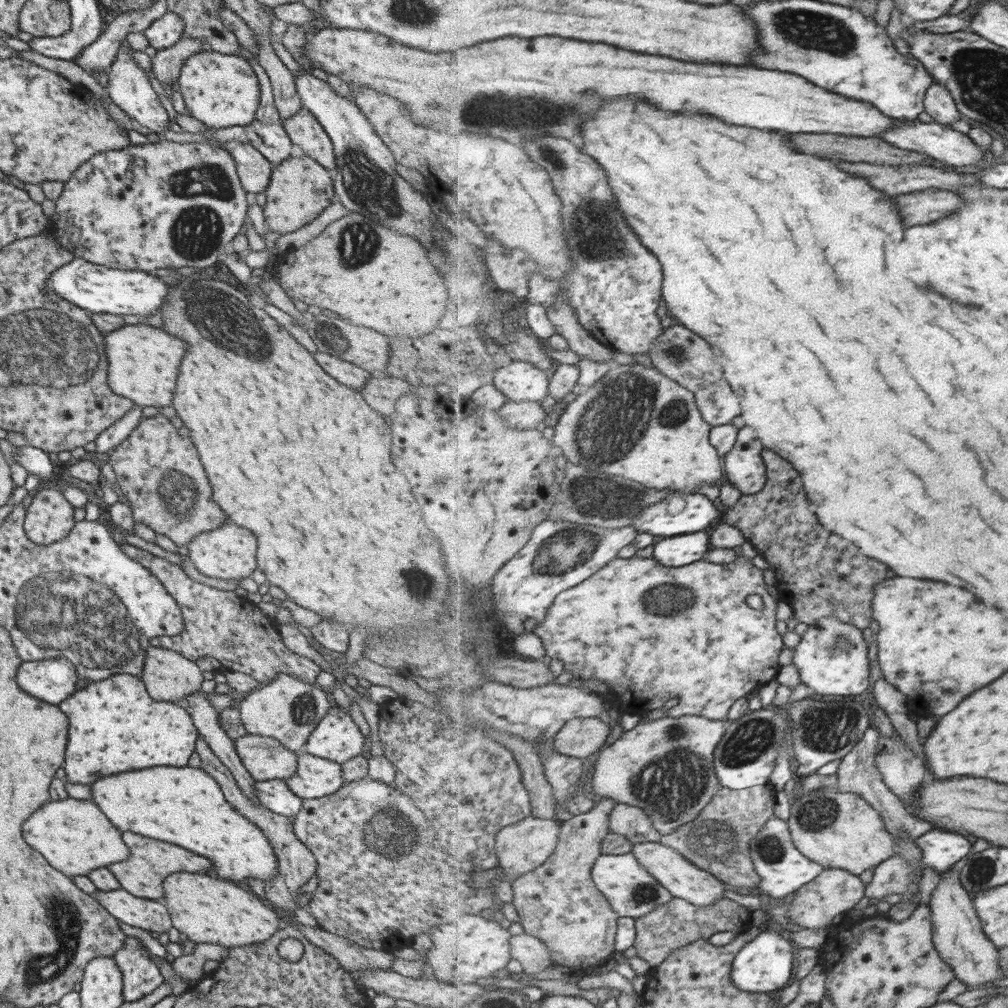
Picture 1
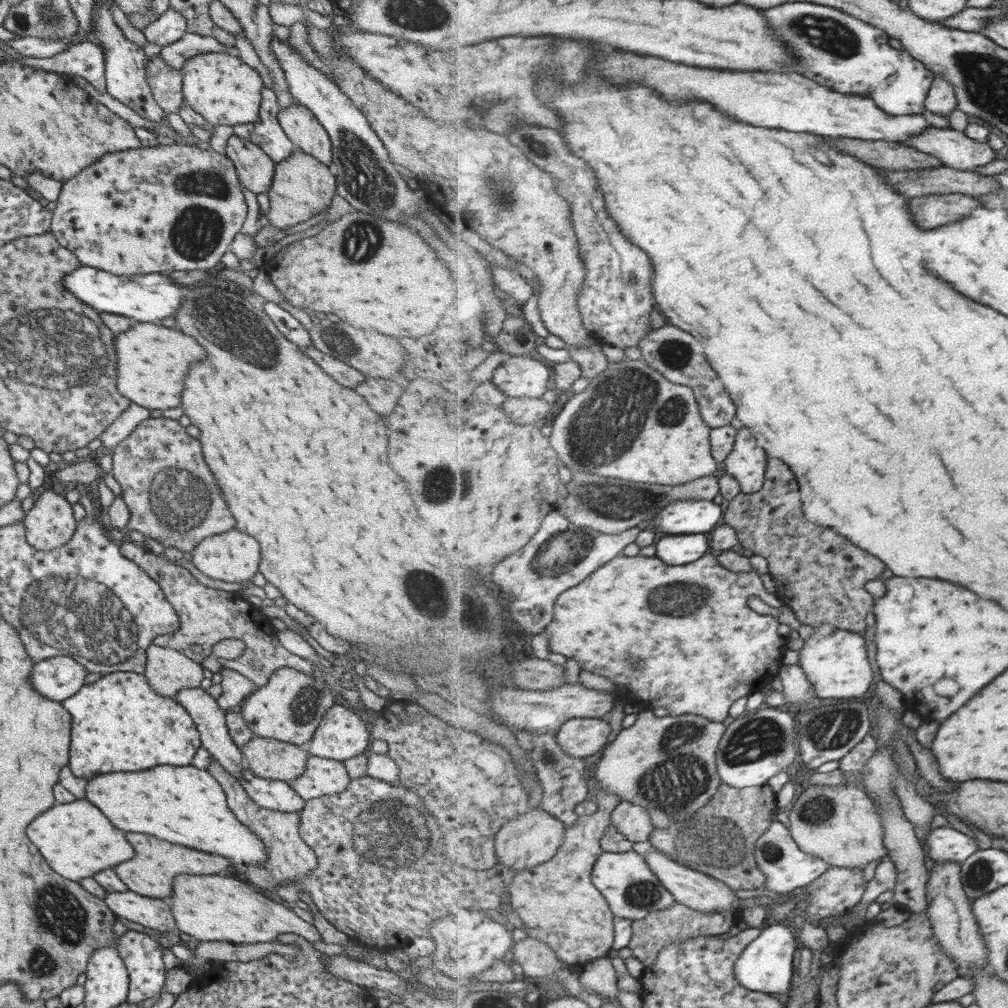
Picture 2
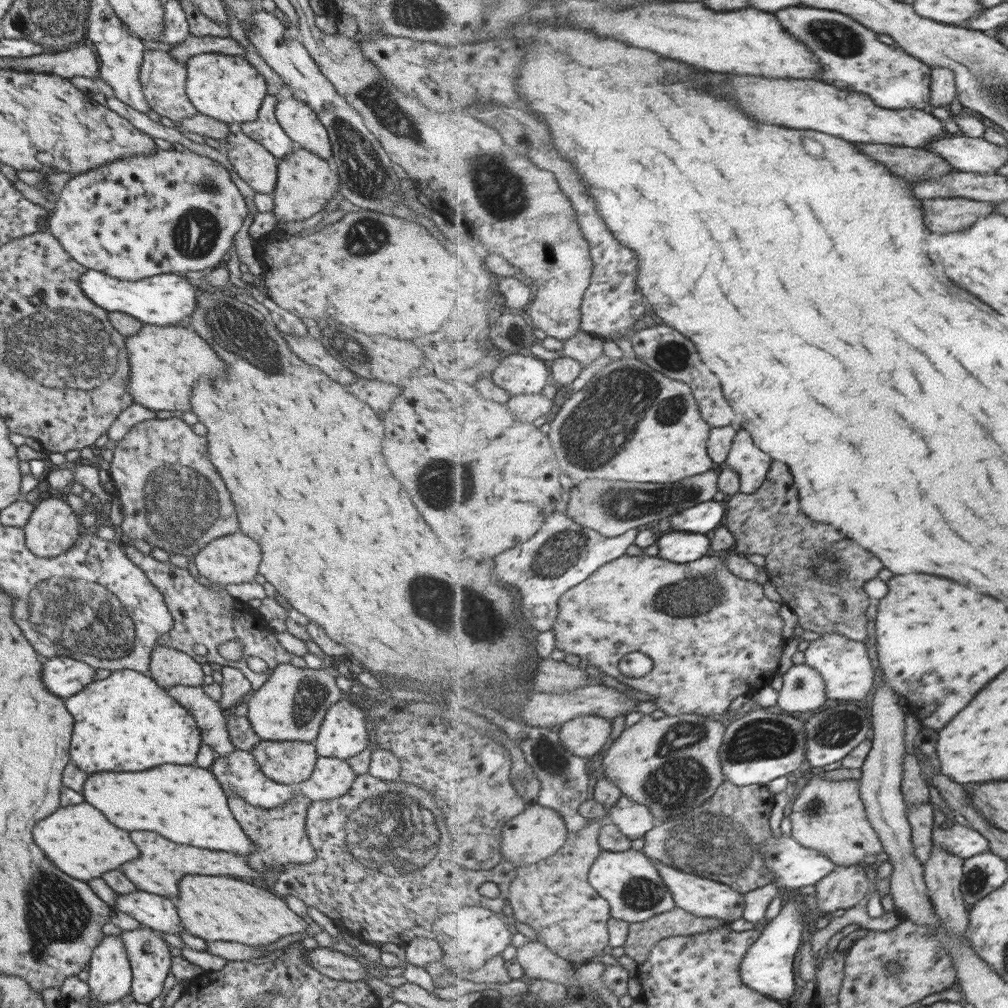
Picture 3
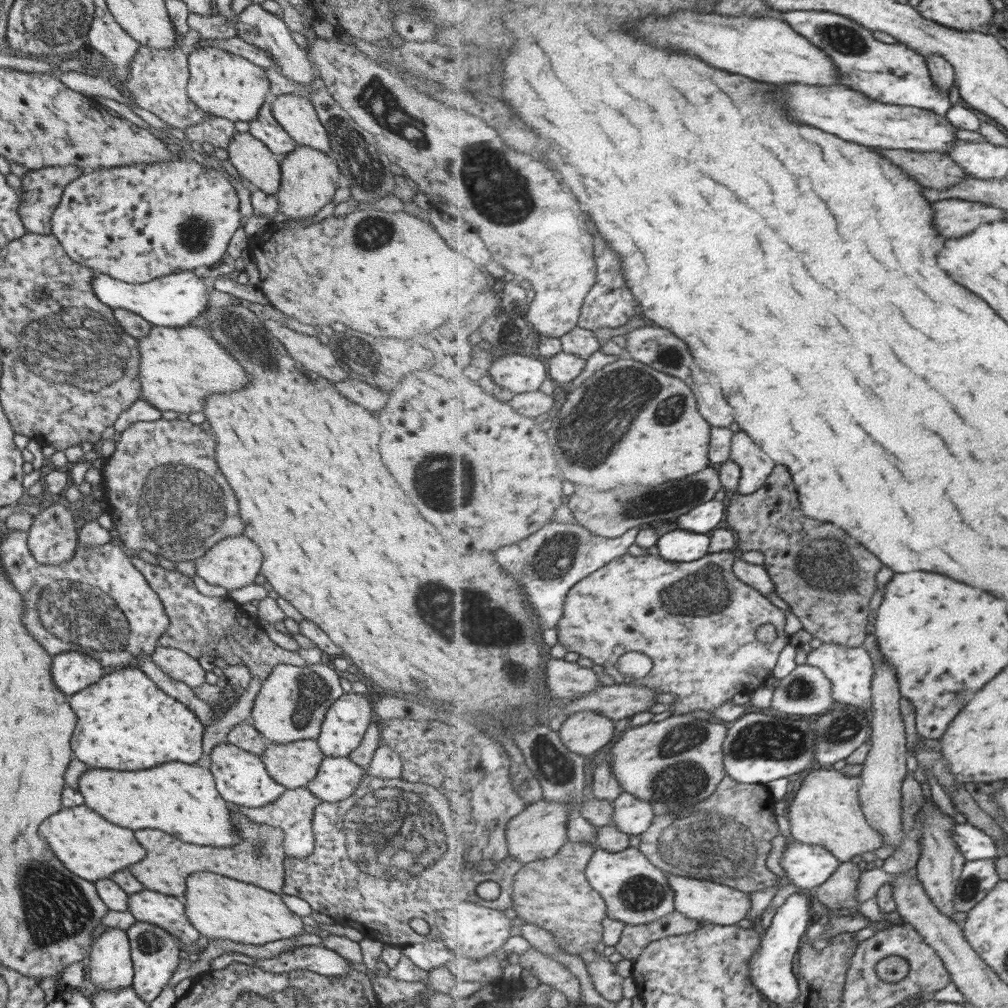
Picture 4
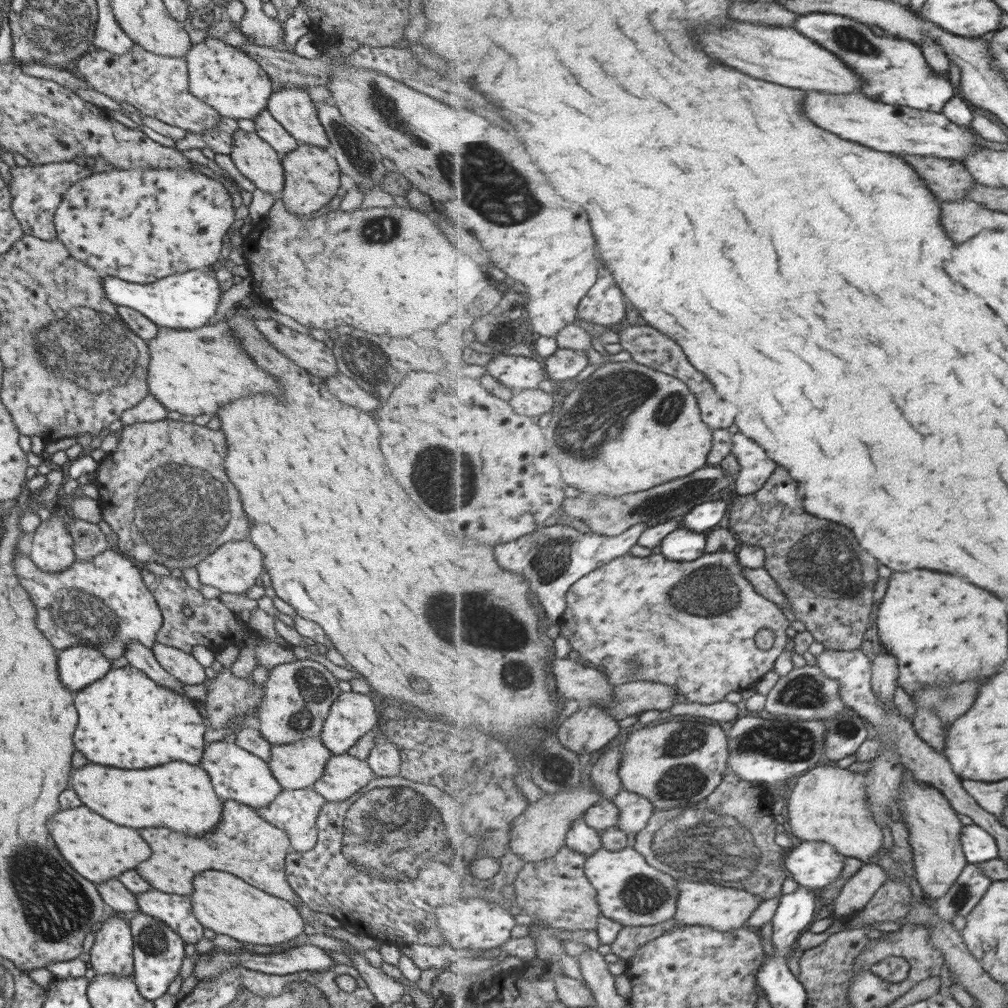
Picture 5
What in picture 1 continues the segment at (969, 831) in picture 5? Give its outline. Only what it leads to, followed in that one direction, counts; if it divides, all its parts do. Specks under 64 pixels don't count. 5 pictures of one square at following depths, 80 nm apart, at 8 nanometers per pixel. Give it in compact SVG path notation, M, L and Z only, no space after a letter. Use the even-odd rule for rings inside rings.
M931 830L916 842L921 848L923 868L931 868L939 875L949 872L965 856L969 858L969 852L973 848L973 844L965 836L947 830Z

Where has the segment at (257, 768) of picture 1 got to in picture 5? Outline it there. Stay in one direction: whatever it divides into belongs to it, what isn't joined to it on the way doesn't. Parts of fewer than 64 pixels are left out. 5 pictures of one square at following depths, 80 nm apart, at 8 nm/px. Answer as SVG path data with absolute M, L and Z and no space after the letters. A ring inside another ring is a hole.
M307 737L289 744L270 745L266 763L283 789L295 790L311 786L323 774L331 755L319 738Z

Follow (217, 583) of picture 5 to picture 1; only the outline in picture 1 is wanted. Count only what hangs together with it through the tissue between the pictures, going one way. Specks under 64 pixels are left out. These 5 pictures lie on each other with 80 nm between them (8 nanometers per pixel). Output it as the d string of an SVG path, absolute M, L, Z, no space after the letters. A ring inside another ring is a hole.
M224 524L215 530L208 530L194 536L186 545L187 556L193 566L203 575L221 580L247 578L256 567L256 542L249 530L233 524Z

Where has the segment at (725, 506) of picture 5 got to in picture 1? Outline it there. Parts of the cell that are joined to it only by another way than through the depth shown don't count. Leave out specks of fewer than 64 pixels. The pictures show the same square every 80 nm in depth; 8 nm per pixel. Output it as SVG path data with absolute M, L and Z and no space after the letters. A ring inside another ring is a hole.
M675 492L669 497L665 497L665 500L659 502L659 504L655 503L653 506L639 510L635 514L635 518L632 525L635 525L639 532L648 532L665 538L707 530L719 518L719 510L711 502L711 499L703 494Z

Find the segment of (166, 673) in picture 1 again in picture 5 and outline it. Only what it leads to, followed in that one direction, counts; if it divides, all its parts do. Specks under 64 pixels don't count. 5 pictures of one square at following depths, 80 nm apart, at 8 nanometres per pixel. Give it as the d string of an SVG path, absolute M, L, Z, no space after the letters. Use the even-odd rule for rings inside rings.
M157 640L152 643L150 649L159 666L179 682L183 684L199 684L206 679L203 667L189 653L159 643Z

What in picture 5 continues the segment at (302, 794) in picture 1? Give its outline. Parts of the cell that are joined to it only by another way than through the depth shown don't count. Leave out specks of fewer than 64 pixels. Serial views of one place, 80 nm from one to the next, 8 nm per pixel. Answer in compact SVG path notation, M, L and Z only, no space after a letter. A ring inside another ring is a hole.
M347 753L332 754L324 766L323 774L311 788L326 801L339 802L353 796L374 776L366 761Z

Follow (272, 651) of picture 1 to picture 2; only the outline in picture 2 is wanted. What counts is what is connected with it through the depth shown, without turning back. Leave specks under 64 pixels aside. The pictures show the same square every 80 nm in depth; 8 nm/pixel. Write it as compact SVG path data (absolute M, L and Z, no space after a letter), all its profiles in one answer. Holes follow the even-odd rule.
M119 543L120 553L134 562L141 570L144 570L149 577L156 582L165 600L173 607L177 615L179 626L173 634L155 636L151 643L153 645L167 647L193 660L201 663L211 652L211 646L223 638L239 638L245 642L245 654L237 660L218 660L225 669L231 669L242 674L245 678L256 686L263 686L274 670L281 667L291 667L303 674L312 675L311 662L291 654L286 648L283 648L276 637L276 630L270 623L270 618L263 615L261 610L247 603L246 599L241 598L235 592L226 592L219 589L213 589L201 585L192 575L189 575L187 569L175 566L169 561L162 560L161 557L153 555L145 549L133 543ZM191 645L197 645L202 648L200 653L191 650ZM251 660L257 660L261 663L259 669L251 665Z

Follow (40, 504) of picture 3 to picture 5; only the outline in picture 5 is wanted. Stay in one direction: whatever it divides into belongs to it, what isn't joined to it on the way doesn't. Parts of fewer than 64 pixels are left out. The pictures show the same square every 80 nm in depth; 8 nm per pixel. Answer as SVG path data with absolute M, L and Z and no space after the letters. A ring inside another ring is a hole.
M51 515L51 519L40 521L36 526L29 558L43 572L63 572L73 564L72 538L59 516Z

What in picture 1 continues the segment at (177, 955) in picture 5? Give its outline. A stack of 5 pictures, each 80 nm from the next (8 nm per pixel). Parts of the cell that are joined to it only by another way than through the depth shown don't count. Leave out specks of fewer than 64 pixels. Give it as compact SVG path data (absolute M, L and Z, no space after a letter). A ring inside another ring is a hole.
M126 936L123 946L112 957L121 972L124 1002L143 998L163 983L153 956L142 949L136 937Z

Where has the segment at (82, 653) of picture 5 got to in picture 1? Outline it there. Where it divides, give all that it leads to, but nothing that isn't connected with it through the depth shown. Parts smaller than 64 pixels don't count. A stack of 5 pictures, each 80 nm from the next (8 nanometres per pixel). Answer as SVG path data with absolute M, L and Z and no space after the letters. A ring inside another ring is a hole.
M66 658L22 662L16 672L16 683L22 691L53 705L76 690L77 679L76 668Z

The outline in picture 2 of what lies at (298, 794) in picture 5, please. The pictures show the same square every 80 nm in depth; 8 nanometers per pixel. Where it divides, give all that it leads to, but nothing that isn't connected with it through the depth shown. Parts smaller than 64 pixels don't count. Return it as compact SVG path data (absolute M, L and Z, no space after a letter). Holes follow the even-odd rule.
M211 759L205 769L223 788L226 798L226 805L229 807L233 816L245 826L251 829L253 834L262 838L263 847L265 847L265 866L247 866L245 876L249 882L256 886L255 890L259 891L265 897L280 902L277 897L277 887L283 882L299 879L300 876L307 875L315 869L316 857L313 850L303 843L297 834L299 826L300 811L279 812L265 808L259 808L242 790L240 781L233 775L225 771L222 766L215 760Z

